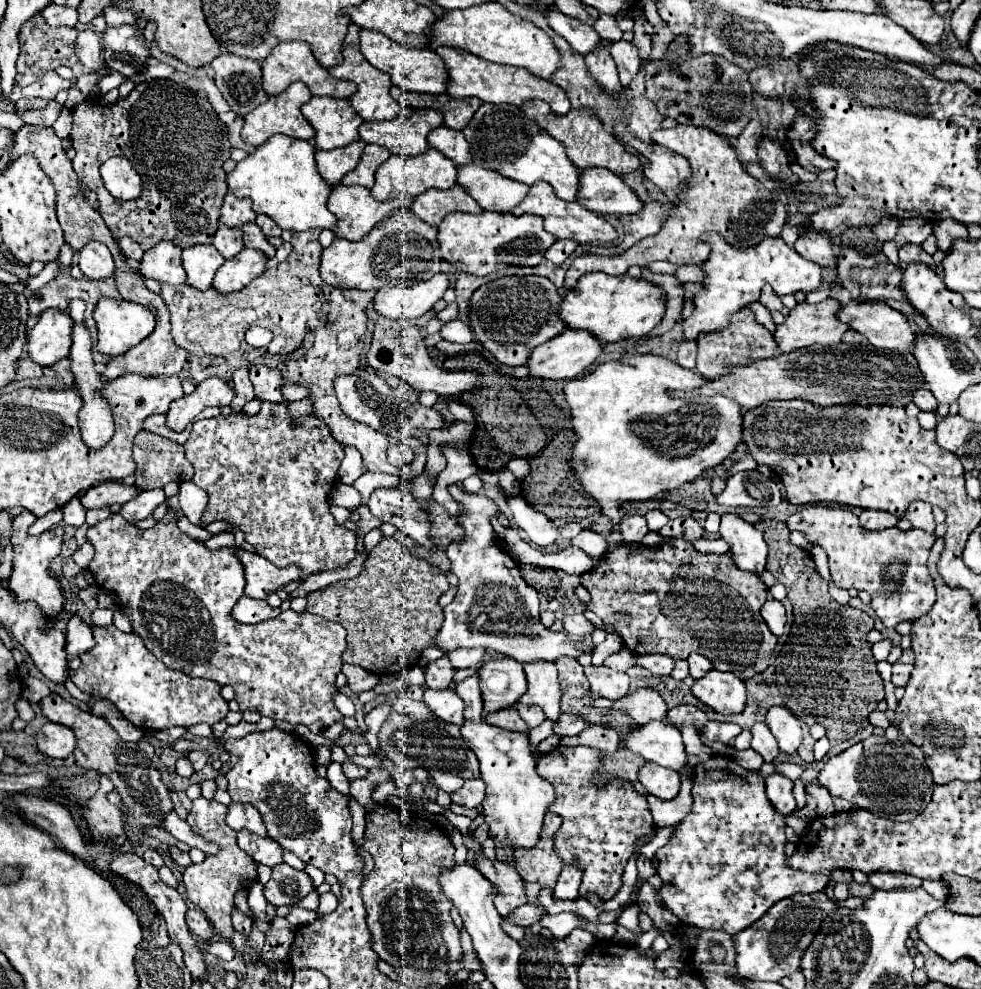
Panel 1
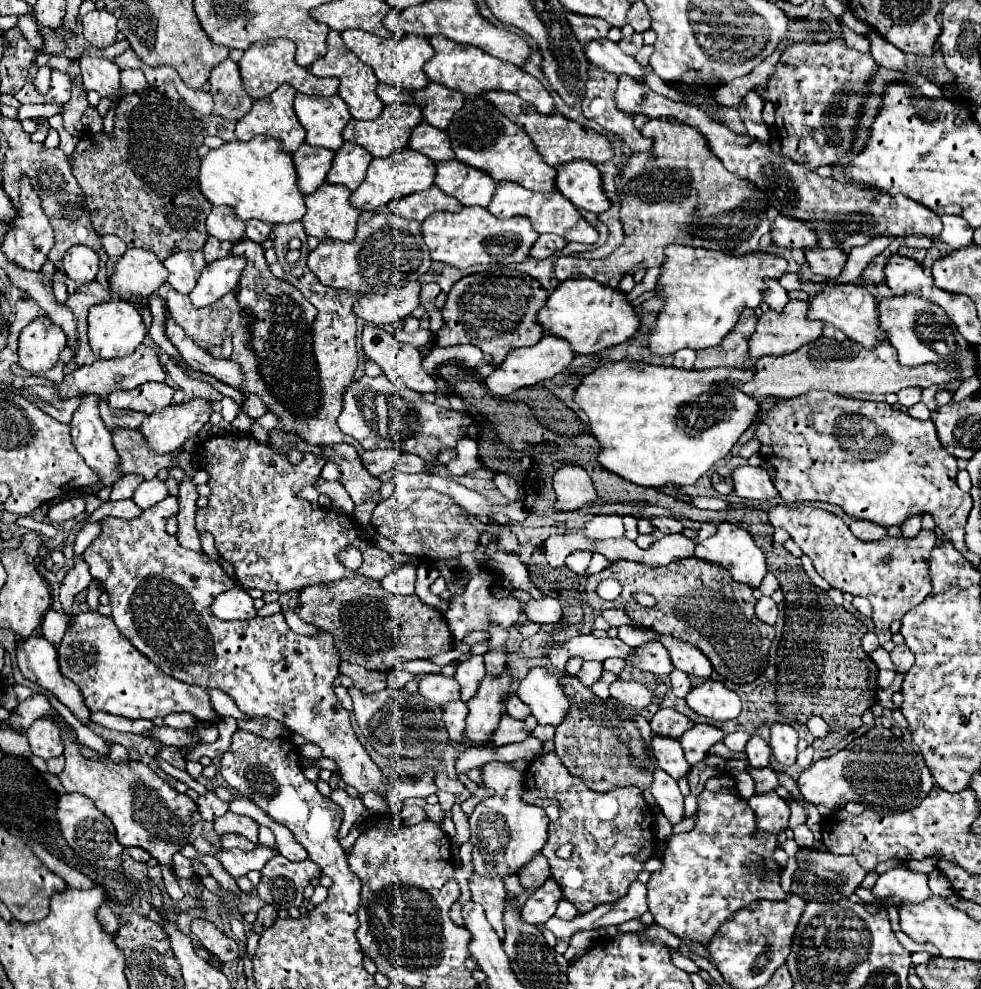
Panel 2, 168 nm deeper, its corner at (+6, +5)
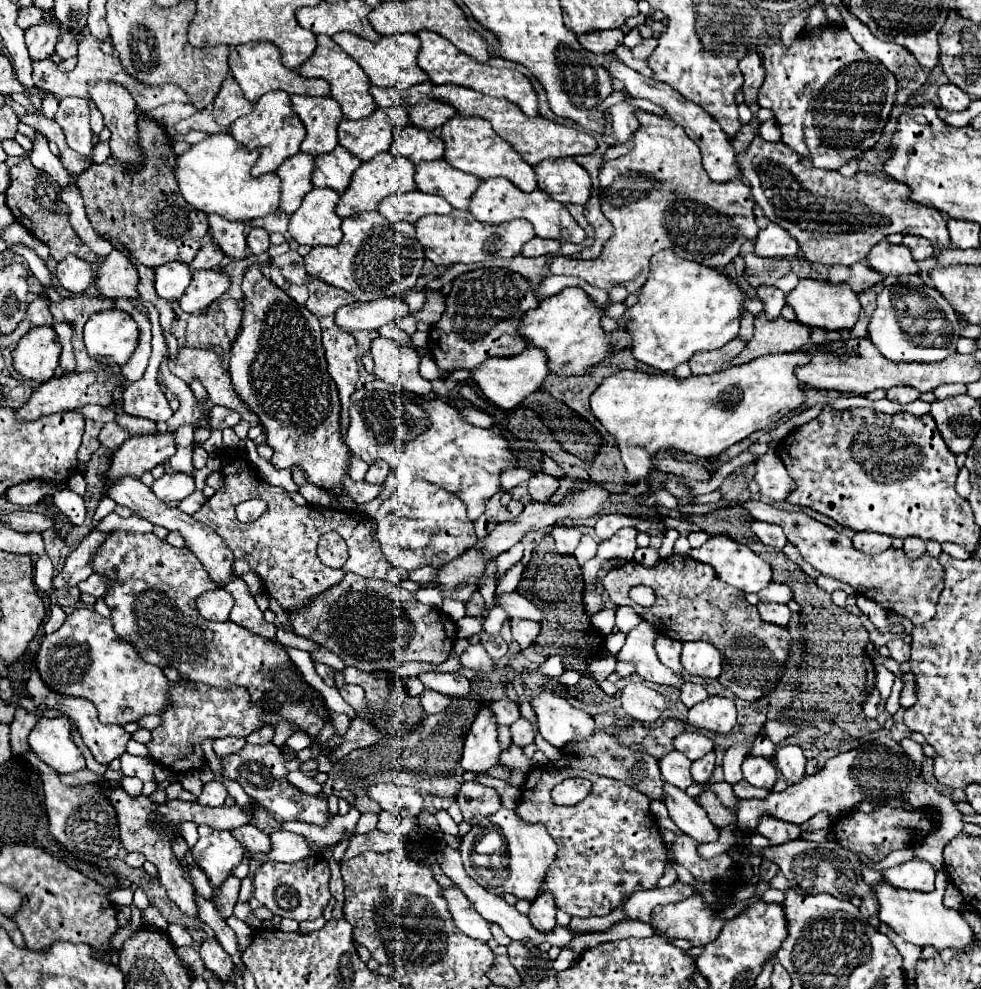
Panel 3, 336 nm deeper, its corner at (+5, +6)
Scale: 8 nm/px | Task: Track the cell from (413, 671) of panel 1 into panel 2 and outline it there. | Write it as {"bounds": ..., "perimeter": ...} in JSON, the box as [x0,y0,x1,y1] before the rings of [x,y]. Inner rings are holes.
{"bounds":[418,674,460,706],"perimeter":[[[428,674],[426,678],[422,678],[418,682],[418,692],[438,704],[438,706],[444,706],[444,704],[450,704],[450,702],[456,702],[460,700],[460,686],[454,678],[446,678],[442,674]]]}

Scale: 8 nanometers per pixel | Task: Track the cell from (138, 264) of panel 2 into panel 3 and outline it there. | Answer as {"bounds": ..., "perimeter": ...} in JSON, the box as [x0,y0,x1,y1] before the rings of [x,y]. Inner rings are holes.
{"bounds":[95,251,139,299],"perimeter":[[[111,251],[101,261],[95,275],[95,285],[99,295],[107,299],[119,299],[119,297],[135,299],[137,281],[139,281],[139,275],[135,275],[135,267],[119,251]]]}

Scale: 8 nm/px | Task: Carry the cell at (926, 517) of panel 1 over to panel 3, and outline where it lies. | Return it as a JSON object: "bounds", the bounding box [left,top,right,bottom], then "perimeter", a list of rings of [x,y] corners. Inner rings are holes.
{"bounds":[903,537,925,559],"perimeter":[[[907,537],[907,541],[903,541],[903,551],[907,557],[911,559],[919,559],[921,555],[925,555],[925,541],[919,541],[919,537]]]}

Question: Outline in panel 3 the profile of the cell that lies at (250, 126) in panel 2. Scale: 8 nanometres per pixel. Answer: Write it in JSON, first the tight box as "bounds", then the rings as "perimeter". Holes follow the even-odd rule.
{"bounds":[231,91,305,177],"perimeter":[[[271,91],[267,95],[263,95],[255,105],[253,111],[245,117],[239,117],[233,125],[231,125],[231,135],[235,137],[235,141],[239,141],[243,147],[247,147],[249,151],[259,149],[259,159],[251,169],[253,177],[265,175],[265,173],[273,173],[279,169],[279,165],[297,155],[299,153],[299,145],[305,137],[305,127],[299,121],[297,113],[291,109],[289,103],[289,95],[283,91]]]}

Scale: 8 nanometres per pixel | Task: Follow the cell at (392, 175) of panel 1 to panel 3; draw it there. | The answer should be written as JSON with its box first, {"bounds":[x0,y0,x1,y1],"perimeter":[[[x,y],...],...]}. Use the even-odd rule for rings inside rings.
{"bounds":[335,153,415,219],"perimeter":[[[379,153],[377,157],[373,157],[367,163],[361,163],[361,167],[353,173],[351,183],[347,187],[347,191],[339,197],[339,203],[335,207],[335,213],[345,219],[357,213],[365,213],[365,211],[375,211],[379,201],[387,195],[393,193],[407,193],[415,189],[415,165],[411,161],[403,161],[401,157],[391,157],[391,153]]]}

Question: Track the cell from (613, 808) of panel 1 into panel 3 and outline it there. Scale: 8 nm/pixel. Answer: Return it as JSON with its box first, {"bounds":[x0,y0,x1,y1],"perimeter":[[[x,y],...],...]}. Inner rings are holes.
{"bounds":[515,767,667,917],"perimeter":[[[535,767],[523,783],[521,803],[515,813],[525,823],[543,823],[553,841],[563,847],[557,853],[555,865],[547,871],[543,889],[549,891],[555,905],[571,917],[609,915],[625,895],[655,889],[667,865],[661,831],[649,815],[649,799],[629,785],[623,785],[623,781],[577,769],[549,771]],[[569,777],[589,779],[593,783],[591,793],[577,805],[555,805],[551,789]]]}

